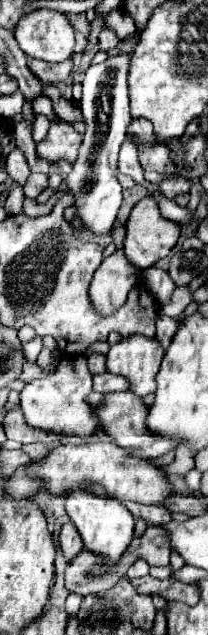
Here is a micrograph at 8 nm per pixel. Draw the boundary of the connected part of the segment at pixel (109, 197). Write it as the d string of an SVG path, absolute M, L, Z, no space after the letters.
M132 54L110 56L102 64L92 64L84 74L84 92L80 100L80 110L86 118L86 134L80 146L80 154L74 162L74 170L66 176L68 192L76 198L78 216L84 226L92 232L110 232L118 208L122 204L122 186L116 180L118 174L118 150L126 138L126 128L132 120L130 116L130 96L128 96L128 68Z

